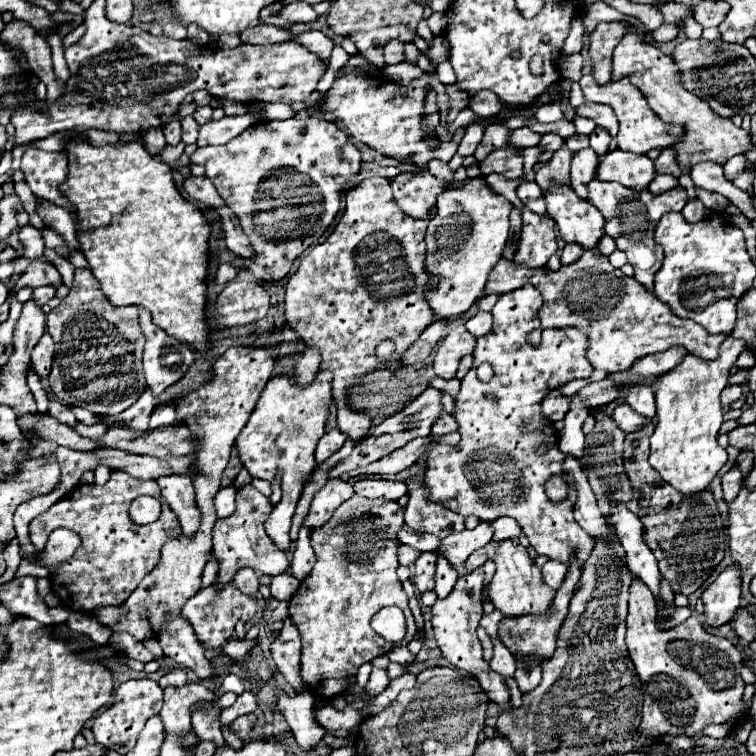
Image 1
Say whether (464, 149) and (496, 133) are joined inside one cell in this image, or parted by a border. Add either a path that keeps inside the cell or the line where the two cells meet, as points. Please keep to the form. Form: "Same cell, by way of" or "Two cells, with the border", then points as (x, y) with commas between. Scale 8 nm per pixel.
Two cells, with the border (473, 155), (475, 153), (475, 150), (477, 149), (477, 146), (481, 143), (481, 140), (483, 139), (487, 123)

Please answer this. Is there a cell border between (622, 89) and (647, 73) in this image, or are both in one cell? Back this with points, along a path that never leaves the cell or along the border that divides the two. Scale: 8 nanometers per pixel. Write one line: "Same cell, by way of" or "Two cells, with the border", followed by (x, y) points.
Two cells, with the border (617, 80), (629, 79), (631, 84), (639, 88), (645, 95), (653, 112), (661, 120), (684, 126), (685, 133), (683, 134), (682, 141), (673, 147)

